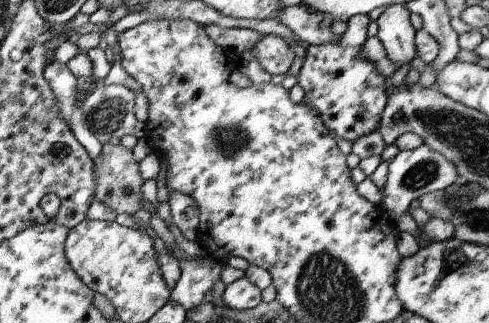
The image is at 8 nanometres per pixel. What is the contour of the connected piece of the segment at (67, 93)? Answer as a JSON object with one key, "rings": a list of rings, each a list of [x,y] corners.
{"rings":[[[49,61],[45,66],[45,78],[50,87],[53,88],[57,106],[61,108],[61,115],[65,116],[68,122],[72,115],[72,110],[76,107],[76,80],[62,62]]]}

